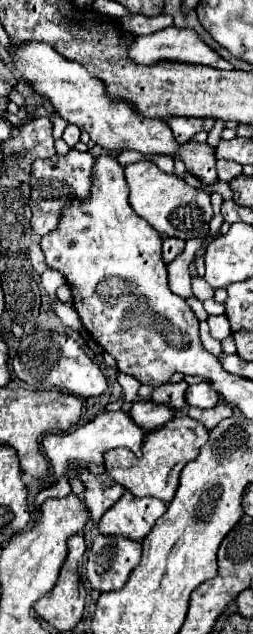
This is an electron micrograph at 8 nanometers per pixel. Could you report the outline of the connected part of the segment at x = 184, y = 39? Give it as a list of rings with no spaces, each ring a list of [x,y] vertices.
[[[164,28],[162,32],[154,32],[148,36],[134,36],[132,42],[128,44],[128,56],[130,60],[134,60],[136,64],[142,66],[152,66],[158,62],[186,62],[186,64],[204,64],[204,66],[212,66],[212,68],[220,68],[220,70],[230,70],[232,64],[226,62],[224,58],[220,58],[210,46],[206,46],[198,34],[190,28]]]

